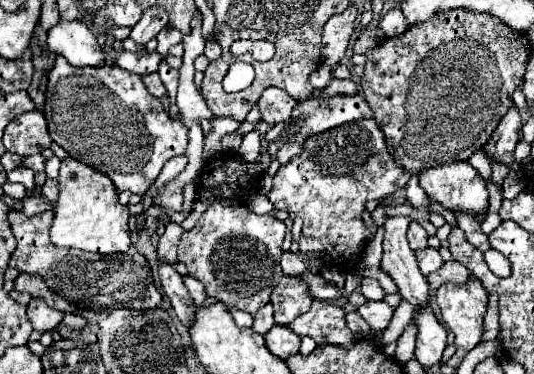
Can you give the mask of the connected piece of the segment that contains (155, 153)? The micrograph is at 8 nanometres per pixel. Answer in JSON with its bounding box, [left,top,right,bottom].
[43,55,189,195]

